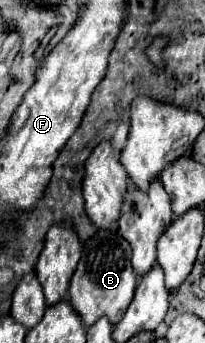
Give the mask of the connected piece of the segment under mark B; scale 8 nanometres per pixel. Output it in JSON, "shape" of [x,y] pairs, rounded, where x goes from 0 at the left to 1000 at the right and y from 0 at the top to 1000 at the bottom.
{"shape":[[[473,673],[473,685],[444,691],[405,714],[405,743],[395,743],[395,761],[376,773],[376,790],[366,790],[366,802],[346,813],[346,837],[337,837],[337,883],[376,907],[376,918],[395,918],[395,936],[415,953],[444,953],[493,924],[522,924],[551,948],[571,948],[580,930],[610,918],[639,872],[649,872],[659,831],[668,831],[668,802],[639,784],[639,720],[629,720],[629,708],[580,679]]]}

